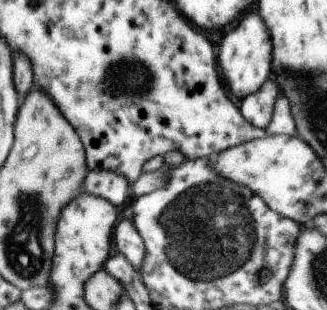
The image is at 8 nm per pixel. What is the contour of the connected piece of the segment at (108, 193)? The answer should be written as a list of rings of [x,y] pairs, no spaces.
[[[88,170],[83,189],[104,198],[121,210],[131,199],[128,180],[110,170]]]

